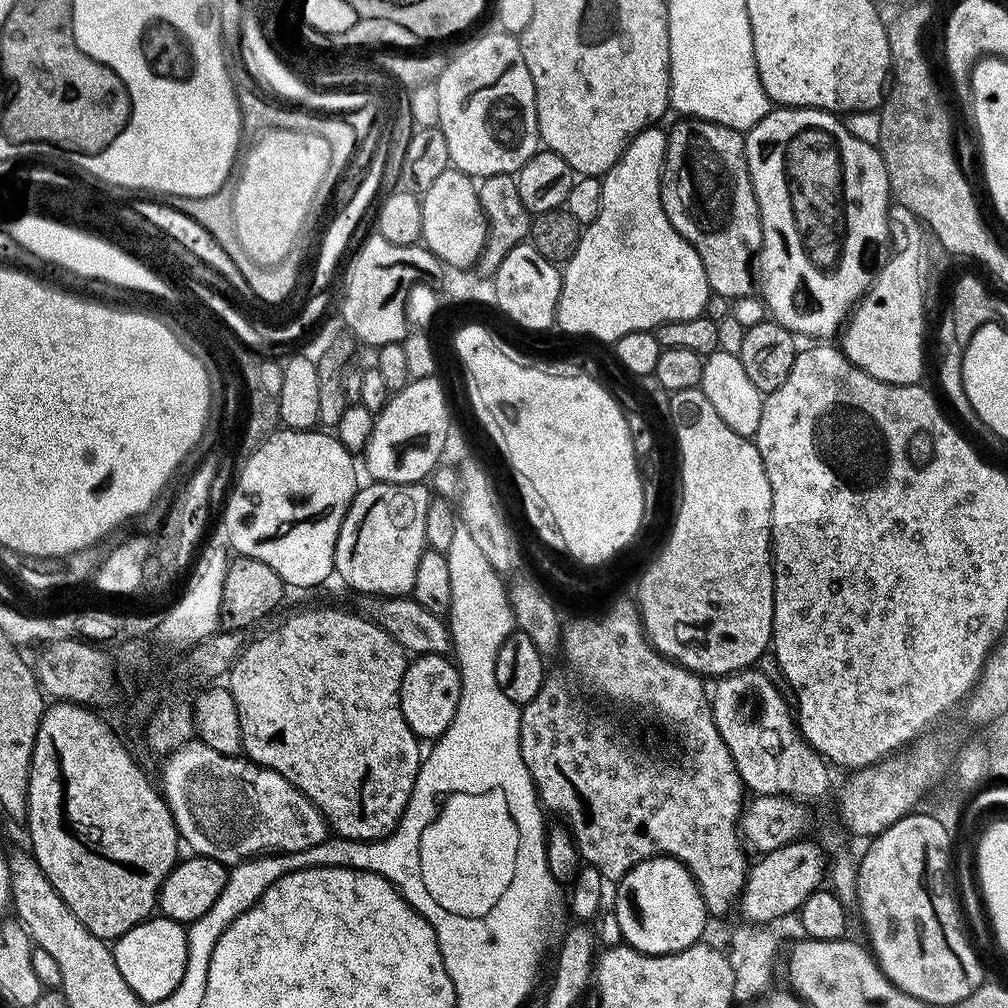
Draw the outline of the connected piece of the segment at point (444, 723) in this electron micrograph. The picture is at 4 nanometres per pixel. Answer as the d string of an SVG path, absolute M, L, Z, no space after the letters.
M417 655L404 671L400 687L402 714L421 741L432 742L443 736L450 722L454 722L459 697L460 670L447 655Z

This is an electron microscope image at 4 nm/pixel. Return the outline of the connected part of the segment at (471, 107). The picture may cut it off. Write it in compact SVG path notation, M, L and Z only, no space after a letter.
M503 30L488 32L472 40L460 53L449 59L440 77L434 81L438 90L438 127L450 150L451 167L473 178L515 174L541 147L542 141L536 117L534 78L526 70L519 39Z

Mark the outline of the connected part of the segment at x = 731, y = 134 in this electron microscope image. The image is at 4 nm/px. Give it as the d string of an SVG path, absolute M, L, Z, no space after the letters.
M680 118L677 121L666 132L668 145L664 148L664 170L660 174L662 210L666 210L666 218L670 218L674 230L678 230L680 237L690 242L698 258L702 258L706 282L715 295L717 292L725 296L728 302L751 296L754 292L754 257L762 242L762 218L746 166L745 133L709 120Z

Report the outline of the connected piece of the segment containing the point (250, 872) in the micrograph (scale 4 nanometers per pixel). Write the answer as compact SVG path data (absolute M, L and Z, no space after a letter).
M310 846L310 850L302 850L301 852L265 854L251 860L243 860L242 863L235 865L228 872L228 881L218 898L218 902L214 902L214 906L210 906L210 910L206 910L206 914L202 914L202 918L198 918L194 923L187 925L188 961L186 962L186 970L184 971L183 978L184 1000L196 1000L196 992L200 992L200 988L206 990L207 976L204 974L204 960L210 962L211 958L208 954L208 948L214 950L218 938L222 938L224 929L228 925L234 923L246 909L254 907L256 899L271 884L278 882L278 878L282 878L286 874L297 872L303 868L319 867L320 858L314 856L314 846Z

